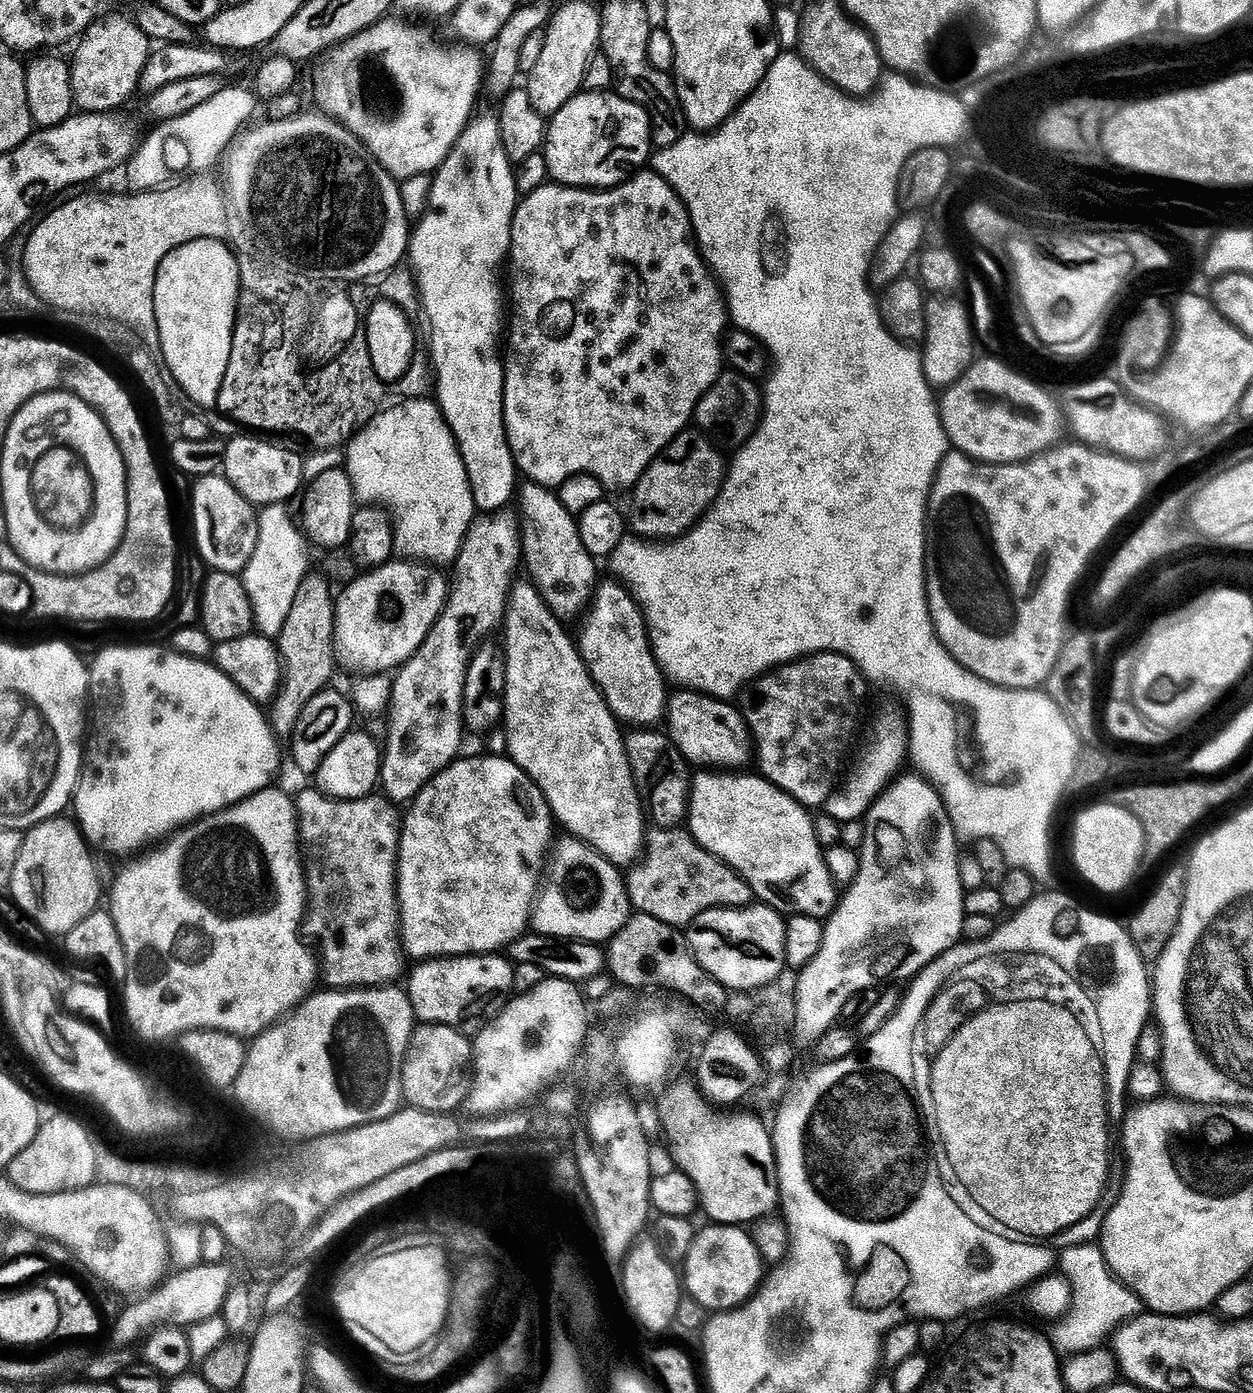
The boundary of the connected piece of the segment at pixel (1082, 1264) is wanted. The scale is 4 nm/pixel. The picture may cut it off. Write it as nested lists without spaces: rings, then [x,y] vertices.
[[[1095,1243],[1076,1244],[1066,1249],[1060,1256],[1060,1264],[1072,1286],[1072,1298],[1078,1298],[1078,1304],[1072,1304],[1071,1308],[1080,1314],[1084,1342],[1102,1344],[1108,1331],[1111,1333],[1133,1316],[1141,1315],[1140,1297],[1109,1270],[1103,1250]]]

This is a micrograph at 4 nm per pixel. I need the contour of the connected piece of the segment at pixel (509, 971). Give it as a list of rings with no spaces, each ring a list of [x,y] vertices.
[[[500,954],[433,958],[415,966],[417,968],[406,983],[406,991],[420,1024],[463,1025],[464,1015],[479,1000],[488,1000],[503,992],[511,993],[514,986],[514,965]]]

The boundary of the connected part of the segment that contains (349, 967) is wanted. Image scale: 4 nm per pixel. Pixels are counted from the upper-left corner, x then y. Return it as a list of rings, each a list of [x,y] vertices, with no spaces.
[[[319,790],[304,792],[294,800],[296,806],[296,818],[300,826],[300,843],[302,845],[302,860],[307,871],[320,872],[317,876],[309,875],[306,880],[306,896],[310,903],[304,913],[303,923],[312,927],[314,935],[320,939],[320,952],[318,960],[322,965],[322,980],[329,989],[332,990],[355,990],[358,988],[379,988],[391,985],[400,976],[400,971],[404,968],[406,953],[402,947],[402,937],[400,935],[400,901],[398,899],[398,861],[400,859],[400,834],[398,827],[398,816],[396,820],[397,805],[380,794],[363,796],[361,800],[333,800],[331,796],[324,795]]]

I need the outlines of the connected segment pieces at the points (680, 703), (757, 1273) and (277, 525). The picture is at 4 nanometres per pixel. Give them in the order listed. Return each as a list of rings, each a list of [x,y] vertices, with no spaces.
[[[676,690],[669,695],[666,733],[689,765],[713,766],[718,770],[736,770],[739,764],[751,761],[754,750],[744,721],[744,713],[735,703],[717,700],[705,692]]]
[[[731,1224],[707,1227],[697,1231],[688,1255],[682,1260],[682,1284],[687,1295],[689,1292],[702,1307],[709,1308],[709,1313],[730,1312],[756,1295],[766,1276],[766,1263],[743,1227]]]
[[[269,504],[259,509],[258,546],[254,546],[254,554],[242,573],[244,589],[256,619],[255,631],[269,638],[279,637],[282,626],[286,626],[286,617],[290,615],[290,606],[294,606],[302,582],[310,575],[305,533],[297,521],[296,524],[292,521],[288,510],[282,504]]]

